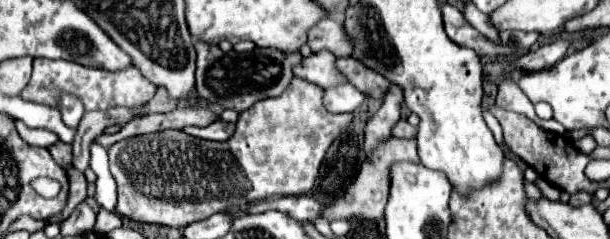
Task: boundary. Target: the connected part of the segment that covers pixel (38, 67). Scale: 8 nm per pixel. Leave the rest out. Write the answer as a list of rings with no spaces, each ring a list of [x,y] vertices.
[[[36,58],[30,84],[24,88],[22,98],[38,102],[38,104],[56,106],[60,92],[78,94],[82,98],[86,110],[106,110],[106,108],[112,108],[112,106],[118,106],[118,104],[120,106],[144,104],[154,96],[156,86],[150,84],[134,66],[124,70],[124,72],[104,72],[104,70],[80,66],[76,62],[68,62],[68,60]]]

